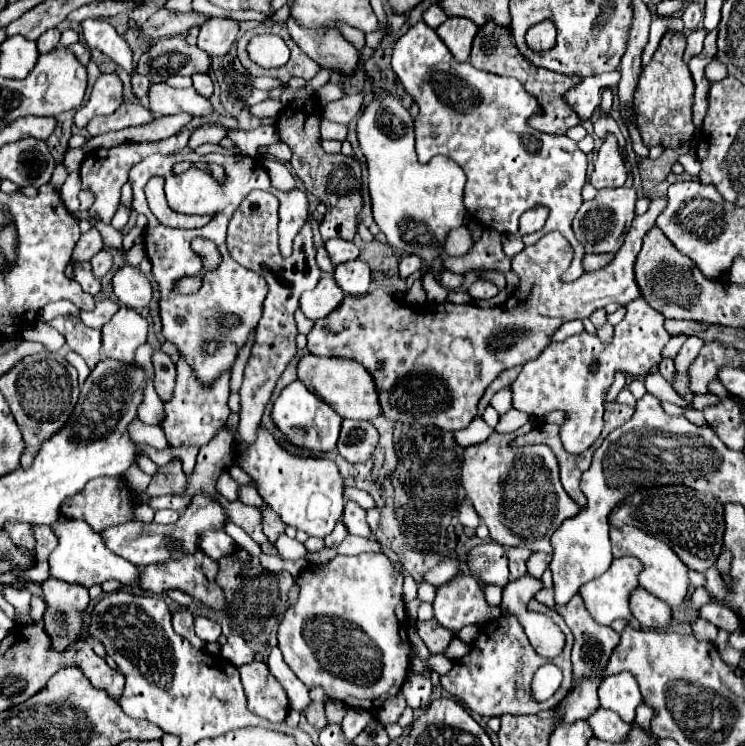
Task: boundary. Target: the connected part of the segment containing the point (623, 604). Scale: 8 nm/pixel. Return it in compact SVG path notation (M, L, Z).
M620 557L612 561L606 573L580 587L586 609L600 625L610 625L614 619L626 619L632 623L634 615L630 613L630 593L640 585L638 583L640 573L642 573L642 561L638 561L636 557Z

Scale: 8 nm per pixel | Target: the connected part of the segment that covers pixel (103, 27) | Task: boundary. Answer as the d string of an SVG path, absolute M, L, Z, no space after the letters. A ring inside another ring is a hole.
M84 19L82 35L92 49L100 49L106 57L120 63L128 73L132 71L132 51L128 43L114 31L114 27L108 21Z

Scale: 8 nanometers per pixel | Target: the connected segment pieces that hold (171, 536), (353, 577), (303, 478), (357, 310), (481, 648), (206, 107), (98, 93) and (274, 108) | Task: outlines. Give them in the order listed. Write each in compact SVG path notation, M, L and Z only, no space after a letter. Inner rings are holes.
M200 493L192 499L190 507L180 515L180 519L174 525L158 525L158 523L140 523L140 521L130 521L124 525L116 525L116 527L108 527L104 531L100 531L104 545L124 557L126 561L144 567L144 565L152 565L156 561L166 561L170 557L184 557L188 553L194 553L198 549L198 537L202 531L206 529L222 529L224 523L228 523L226 511L220 507L218 501L210 499L208 493Z
M360 553L356 557L344 557L344 555L338 555L336 559L324 563L324 565L312 565L308 569L304 569L296 579L294 583L298 585L298 601L284 613L282 621L280 621L280 627L278 627L278 647L284 655L284 661L286 665L294 671L294 675L306 685L306 687L324 687L326 689L326 695L332 697L332 699L340 699L344 701L346 705L354 707L354 709L366 709L366 711L378 711L382 707L382 703L396 695L406 679L406 671L408 671L408 653L410 653L410 645L408 645L408 635L406 635L406 629L408 629L408 615L406 615L406 607L404 607L404 601L402 601L402 575L392 567L392 563L388 561L386 555L382 553Z
M258 429L256 441L236 447L236 465L240 465L256 483L256 491L270 505L286 525L306 531L310 537L326 537L344 509L344 481L334 461L306 455L292 455L286 451L270 431Z
M666 197L650 201L648 211L634 219L614 261L598 269L598 273L584 273L578 281L562 283L560 279L571 264L573 249L558 231L552 231L536 245L524 247L512 259L512 271L520 277L520 289L512 293L502 309L484 309L474 303L408 307L398 303L388 291L374 289L360 297L348 295L330 317L318 319L308 333L308 351L320 357L346 357L364 365L378 385L386 419L432 425L440 431L460 431L476 417L478 401L486 387L504 369L524 365L532 357L538 357L562 321L586 319L598 307L606 307L608 303L626 305L640 297L640 289L634 281L634 261L642 247L642 237L654 227L666 203ZM456 337L472 343L470 359L462 361L454 355L452 341ZM412 379L414 393L398 393L398 397L394 397L396 391L412 383Z
M536 599L528 603L528 609L530 611L538 611L538 613L544 613L548 615L560 629L562 633L566 635L566 647L564 651L554 657L554 659L544 659L540 657L526 633L524 633L524 627L518 623L518 619L514 615L502 615L494 621L488 621L484 625L480 625L480 631L478 637L472 641L470 645L470 651L456 659L452 669L440 677L440 685L460 703L464 703L470 711L478 713L480 717L502 717L502 715L530 715L530 713L540 713L542 709L550 709L554 705L558 705L558 701L562 701L562 697L568 693L570 689L570 681L572 681L572 661L570 661L570 651L572 651L572 643L574 643L574 635L572 631L568 629L568 625L564 623L564 617L558 615L556 611L548 609L546 605L538 603ZM544 663L554 663L556 667L562 669L564 673L564 681L560 685L560 689L546 701L536 701L532 697L532 677L534 673L538 671L538 667L542 667Z
M166 83L150 85L148 107L156 117L164 117L164 113L166 115L176 115L176 113L182 113L182 111L186 111L194 117L202 117L202 115L212 113L210 101L206 97L198 95L194 91L194 87L174 89Z
M102 73L94 83L92 95L84 107L76 111L74 123L78 129L84 129L86 123L98 115L110 115L124 103L122 83L114 73Z
M267 99L250 107L249 112L252 116L262 119L264 117L277 118L284 109L280 101Z

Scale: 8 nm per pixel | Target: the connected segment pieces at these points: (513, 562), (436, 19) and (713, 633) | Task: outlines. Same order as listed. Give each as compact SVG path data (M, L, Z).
M508 547L508 563L510 563L510 579L518 579L526 575L526 561L532 555L532 551L522 547Z
M438 3L430 5L430 7L428 7L428 11L424 13L424 23L426 23L428 27L432 27L432 29L436 29L438 25L442 25L446 19L448 19L448 17L446 17L446 13L442 13L442 11L440 11Z
M694 621L692 633L694 633L694 637L698 641L710 641L710 643L714 643L716 637L718 637L718 627L708 623L708 621Z

